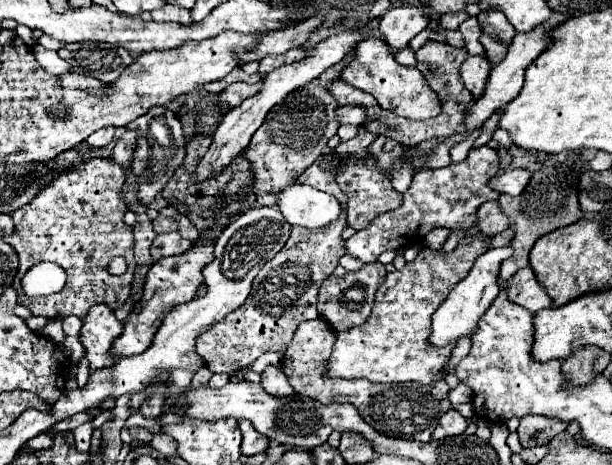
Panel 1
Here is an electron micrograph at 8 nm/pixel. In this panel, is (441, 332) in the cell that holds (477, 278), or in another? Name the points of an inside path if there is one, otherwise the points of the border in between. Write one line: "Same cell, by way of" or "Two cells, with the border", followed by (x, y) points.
Same cell, by way of (459, 322)

